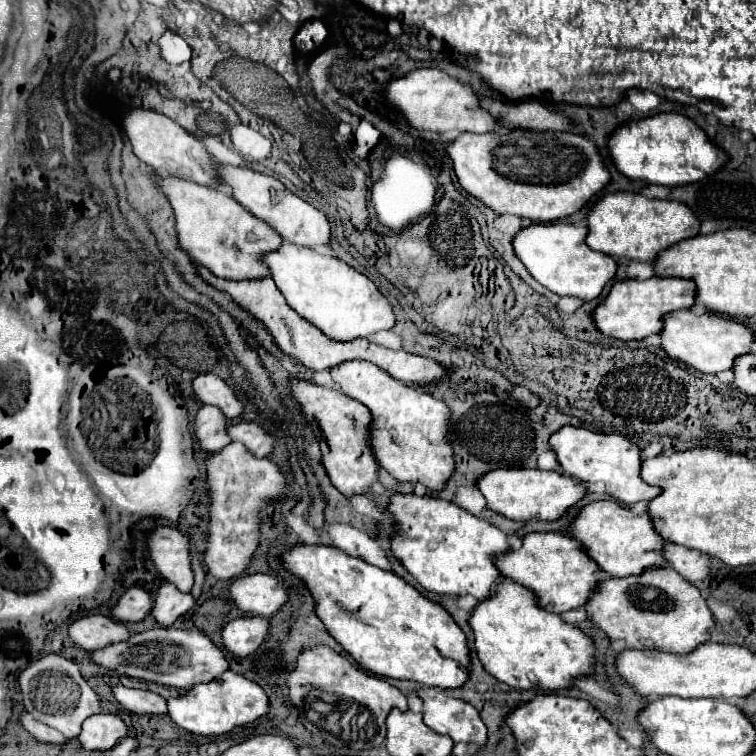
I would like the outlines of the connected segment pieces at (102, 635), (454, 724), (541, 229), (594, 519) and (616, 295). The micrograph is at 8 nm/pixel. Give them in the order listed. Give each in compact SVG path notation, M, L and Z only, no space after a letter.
M85 615L69 625L69 637L85 651L97 651L127 641L129 635L133 633L123 623L103 615Z
M421 685L417 687L417 695L423 701L425 725L435 733L449 735L455 743L485 745L487 727L473 705L455 699L445 691L433 691Z
M535 223L517 233L513 239L513 249L527 271L549 291L593 301L615 277L617 261L605 253L589 249L585 237L587 227L575 227L571 223Z
M611 499L583 507L579 517L569 525L569 533L585 543L593 561L611 577L643 575L647 569L667 565L663 555L665 539L655 531L653 517L647 513L637 515L629 507Z
M651 277L647 281L629 279L615 283L609 291L605 303L601 303L595 313L593 321L601 333L611 335L621 341L639 341L649 335L657 335L663 329L663 317L669 311L687 309L695 303L695 281L679 279L679 277Z

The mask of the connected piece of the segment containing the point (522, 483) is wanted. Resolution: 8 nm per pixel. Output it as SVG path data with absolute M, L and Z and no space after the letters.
M541 469L491 471L489 475L485 475L485 479L479 479L479 489L493 511L515 521L529 521L529 519L557 521L571 507L577 507L579 501L587 495L583 483L577 483L575 479L561 473L541 471Z

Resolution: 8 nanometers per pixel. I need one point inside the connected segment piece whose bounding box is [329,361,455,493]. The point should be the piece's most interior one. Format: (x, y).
(410, 427)

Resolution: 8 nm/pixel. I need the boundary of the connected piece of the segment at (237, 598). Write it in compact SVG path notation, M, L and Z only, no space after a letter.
M261 573L235 579L231 585L231 599L241 611L263 617L273 617L289 603L283 583L271 575Z

